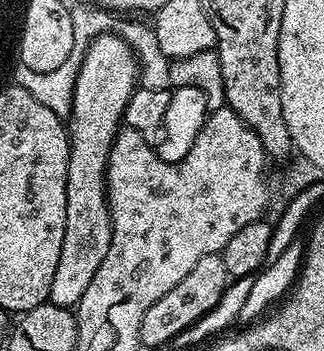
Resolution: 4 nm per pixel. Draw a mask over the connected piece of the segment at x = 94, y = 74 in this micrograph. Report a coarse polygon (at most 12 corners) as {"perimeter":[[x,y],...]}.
{"perimeter":[[87,45],[71,95],[65,242],[50,303],[74,309],[111,241],[109,150],[141,69]]}

